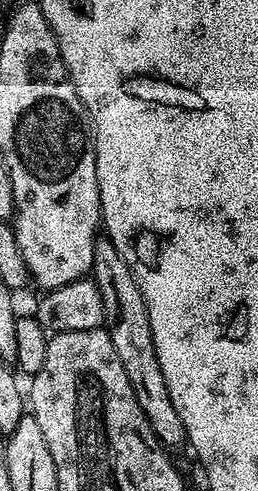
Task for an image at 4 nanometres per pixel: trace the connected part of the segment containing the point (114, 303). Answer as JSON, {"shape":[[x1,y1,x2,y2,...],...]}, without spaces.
{"shape":[[98,238,94,243,92,279,104,302,104,327,112,338,112,346,116,346,116,355,124,365,128,382,132,382,132,390,136,394,136,402,140,402,140,410,144,410,144,418,148,418,156,438,167,449,173,450,177,444,185,445,184,422,180,422,180,414,176,414,176,406,172,406,172,398,168,398,164,374,160,374,160,358,156,358,156,346,152,342,152,326,148,322,148,306,144,306,144,294,140,294,140,286,128,262,124,262,120,250,116,250,116,246,108,238]]}

